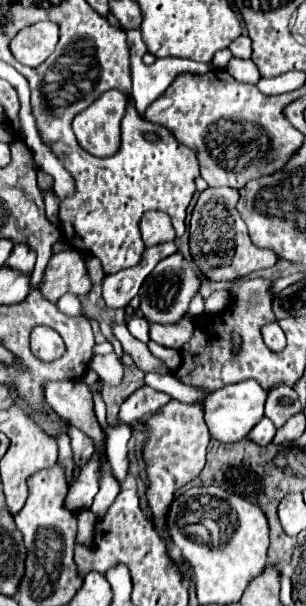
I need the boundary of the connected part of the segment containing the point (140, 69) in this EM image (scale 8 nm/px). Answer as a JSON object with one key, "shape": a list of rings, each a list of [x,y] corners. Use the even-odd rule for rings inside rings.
{"shape":[[[124,30],[124,32],[126,32],[126,44],[128,44],[128,50],[130,50],[132,98],[134,98],[136,110],[138,110],[140,114],[144,114],[146,106],[148,106],[152,100],[156,100],[156,98],[158,98],[158,96],[172,84],[172,80],[179,74],[189,72],[191,74],[202,75],[214,69],[211,62],[202,63],[177,57],[157,58],[154,64],[146,66],[146,64],[142,62],[142,56],[144,56],[144,42],[142,42],[142,36],[140,36],[140,30]]]}

